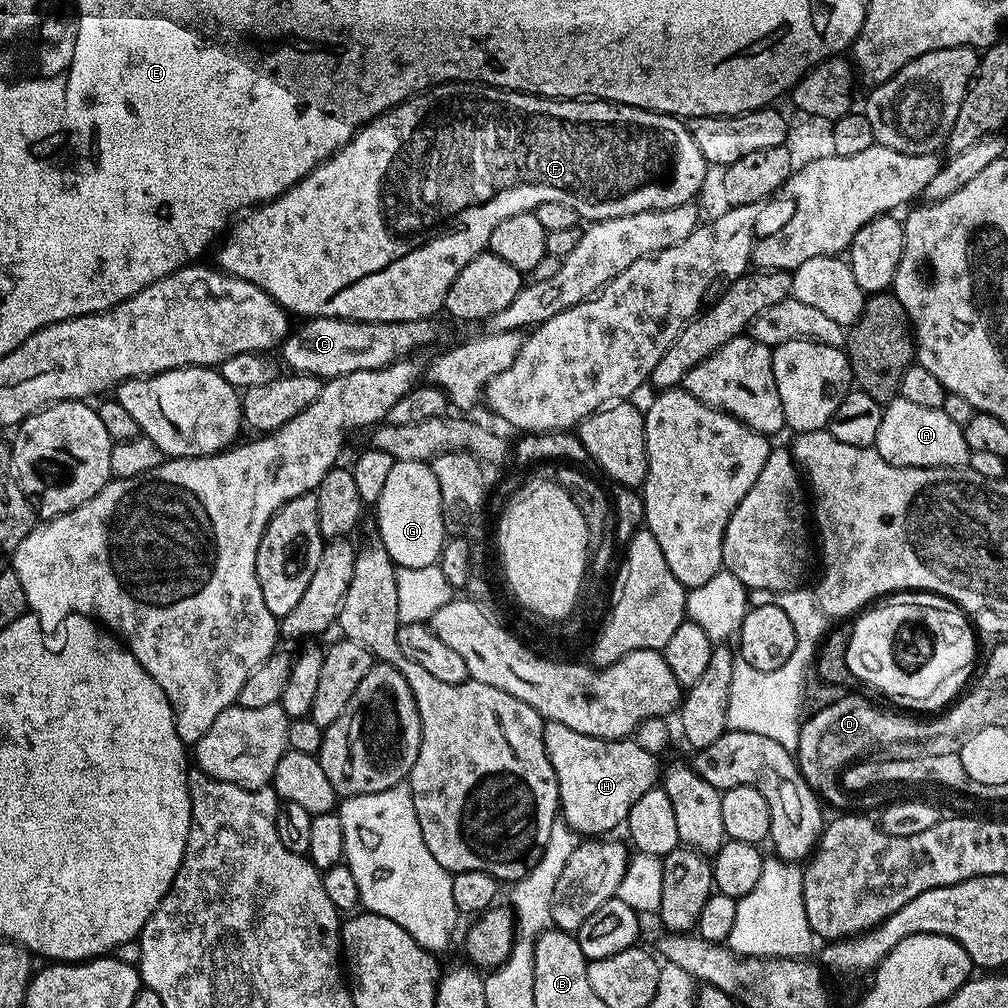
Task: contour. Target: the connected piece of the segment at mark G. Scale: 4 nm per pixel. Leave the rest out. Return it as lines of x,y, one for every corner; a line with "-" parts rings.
425,461
393,463
386,486
374,505
376,524
380,527
379,543
388,551
392,563
401,568
430,566
440,559
446,533
442,522
442,506
438,482

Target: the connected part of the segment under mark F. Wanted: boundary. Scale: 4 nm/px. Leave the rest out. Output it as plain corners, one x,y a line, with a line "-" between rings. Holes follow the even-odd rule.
449,81
437,84
427,92
421,92
375,116
369,124
357,130
350,142
342,146
329,160
324,160
310,174
306,174
292,188
278,198
269,200
245,211
240,220
227,229
226,235
215,249
219,271
237,276
261,288
293,317
342,318
358,322
410,322
435,317
444,307
446,290
462,274
462,266
470,262
479,252
485,251
490,242
490,234
500,225
502,218
513,214
535,212
542,202
563,202
578,210
585,221
595,222
633,216
643,212
670,210
674,206
693,203
708,176
710,165
702,158
702,150
694,143
683,119
667,116
665,112
647,112
645,108
635,108
629,104
614,104
610,100
595,98
545,98
526,92
514,92
503,88
491,88
476,82
-
324,230
340,230
338,234
324,234
-
220,263
220,264
219,264
-
344,264
344,268
340,268

